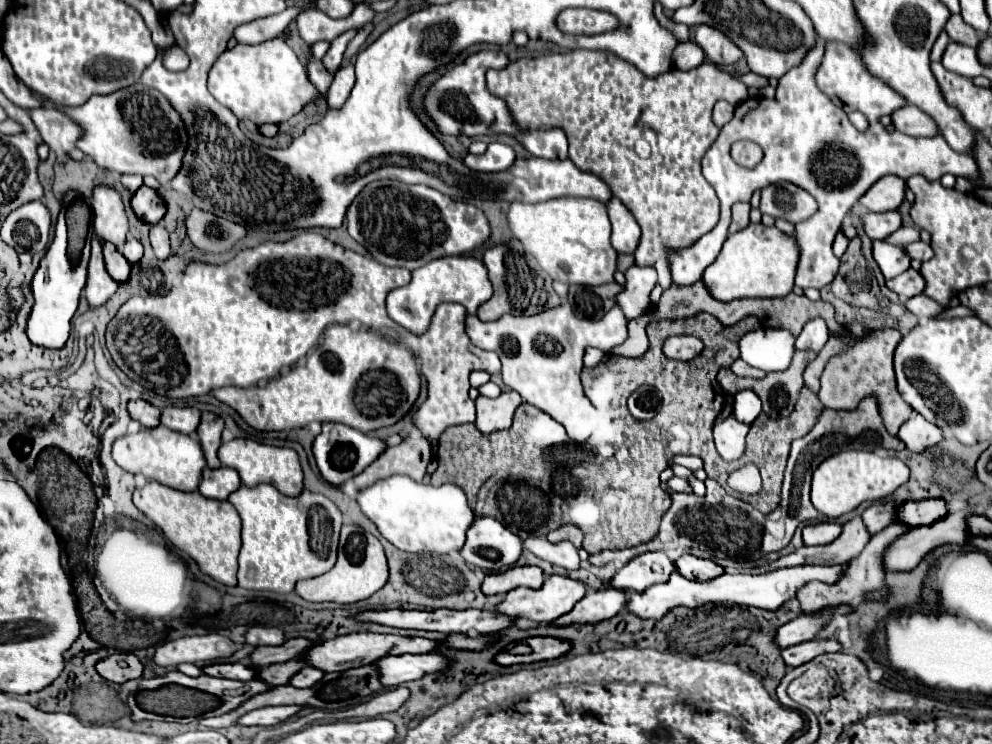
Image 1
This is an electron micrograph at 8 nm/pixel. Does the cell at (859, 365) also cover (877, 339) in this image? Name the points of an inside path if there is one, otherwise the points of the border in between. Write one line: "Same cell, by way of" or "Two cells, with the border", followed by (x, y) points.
Same cell, by way of (866, 352)

